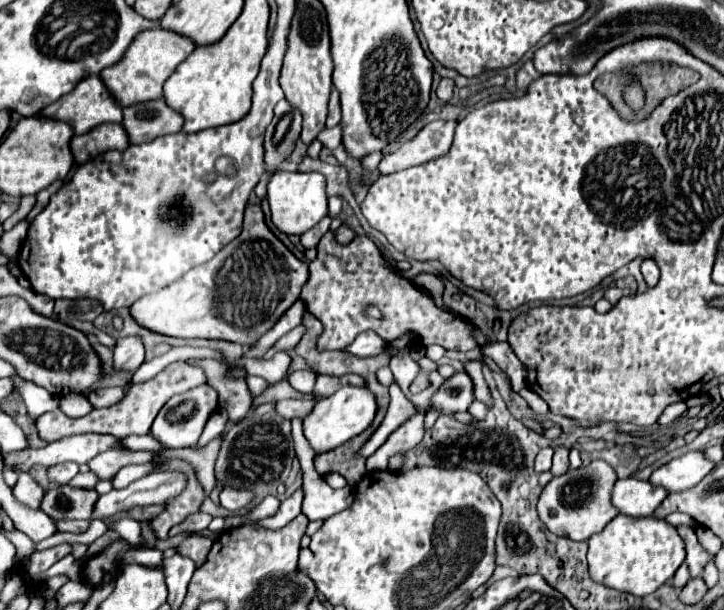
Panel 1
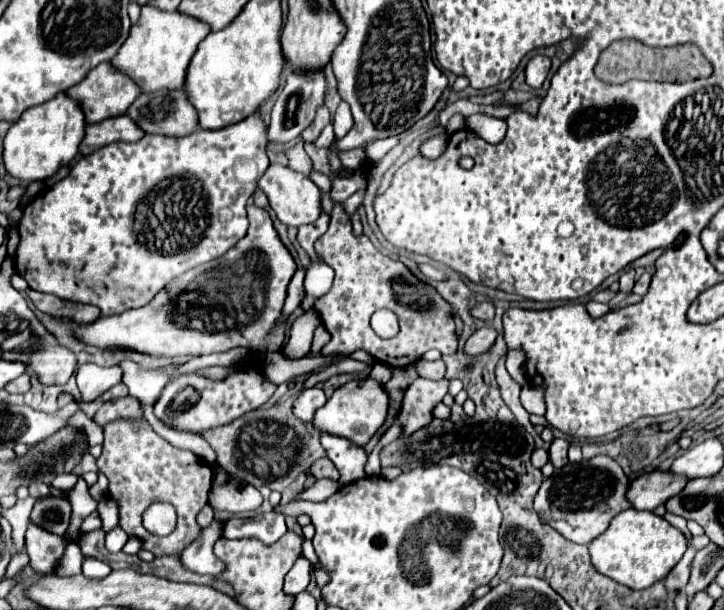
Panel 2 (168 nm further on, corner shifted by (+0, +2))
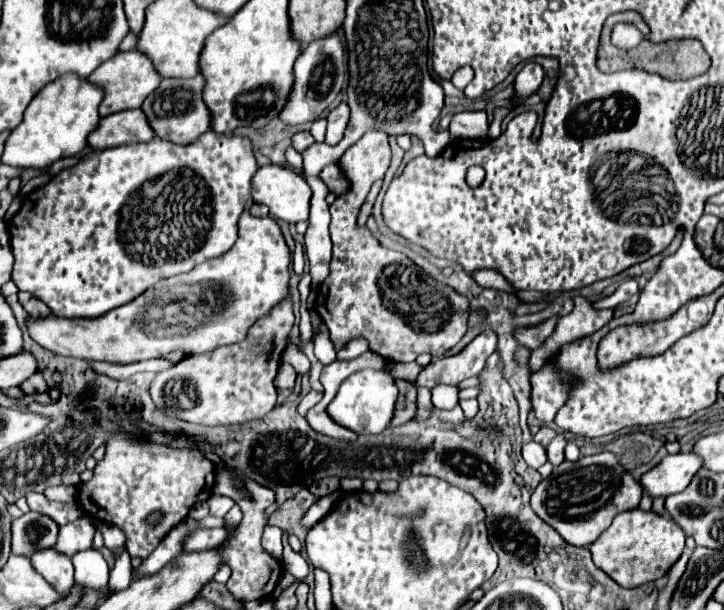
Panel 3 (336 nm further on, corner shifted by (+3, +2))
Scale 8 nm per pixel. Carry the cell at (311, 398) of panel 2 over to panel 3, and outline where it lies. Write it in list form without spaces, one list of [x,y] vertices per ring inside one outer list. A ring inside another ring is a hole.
[[[310,391],[310,393],[304,395],[304,399],[300,401],[300,405],[298,405],[298,413],[300,413],[300,415],[306,415],[308,409],[312,409],[320,399],[322,399],[322,393],[318,393],[318,391]]]

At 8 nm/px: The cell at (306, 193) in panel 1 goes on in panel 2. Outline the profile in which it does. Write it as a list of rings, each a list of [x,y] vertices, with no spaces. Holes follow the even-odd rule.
[[[269,165],[269,169],[263,173],[261,181],[257,183],[259,189],[267,195],[271,209],[275,211],[277,219],[285,223],[287,227],[299,227],[313,223],[321,215],[321,191],[319,187],[303,173],[297,173],[285,165]]]

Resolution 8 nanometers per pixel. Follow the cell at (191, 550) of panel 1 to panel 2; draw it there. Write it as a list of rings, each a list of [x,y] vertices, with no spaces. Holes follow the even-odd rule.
[[[111,421],[105,427],[103,453],[97,459],[97,467],[109,479],[109,495],[119,505],[119,527],[129,535],[143,541],[143,549],[155,557],[181,553],[201,531],[195,517],[207,505],[207,493],[213,483],[213,469],[205,459],[191,451],[173,447],[159,437],[147,421]],[[157,501],[167,501],[177,509],[177,527],[167,537],[151,535],[143,523],[143,511]]]

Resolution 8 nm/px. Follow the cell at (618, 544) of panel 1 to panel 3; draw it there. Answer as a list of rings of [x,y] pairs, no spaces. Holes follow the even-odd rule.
[[[642,509],[624,511],[624,513],[616,515],[612,525],[590,545],[590,551],[592,551],[592,561],[606,575],[610,575],[620,587],[632,589],[632,587],[640,587],[644,583],[656,581],[666,575],[666,571],[678,561],[678,557],[684,551],[684,531],[668,515],[656,515],[654,511],[642,511]]]

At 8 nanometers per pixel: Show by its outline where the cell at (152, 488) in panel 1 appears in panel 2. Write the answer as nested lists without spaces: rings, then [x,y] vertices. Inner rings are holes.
[[[93,511],[91,515],[87,515],[87,517],[83,519],[83,523],[81,523],[81,527],[79,527],[79,533],[83,535],[83,533],[95,531],[95,529],[99,529],[99,527],[101,527],[101,519],[99,519],[99,513],[97,513],[97,511]]]

